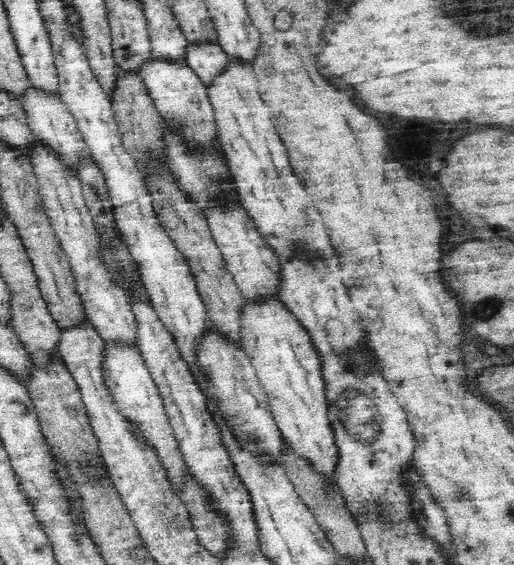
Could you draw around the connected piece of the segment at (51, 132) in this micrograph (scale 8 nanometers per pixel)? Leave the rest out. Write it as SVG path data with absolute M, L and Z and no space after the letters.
M29 81L26 89L20 93L18 98L26 110L27 122L31 131L33 131L33 135L41 137L47 145L51 145L54 149L57 149L63 160L74 170L74 159L76 159L78 151L87 149L87 145L82 140L80 131L76 127L76 120L72 112L59 92L51 91L51 89L47 91L47 89L36 87Z

